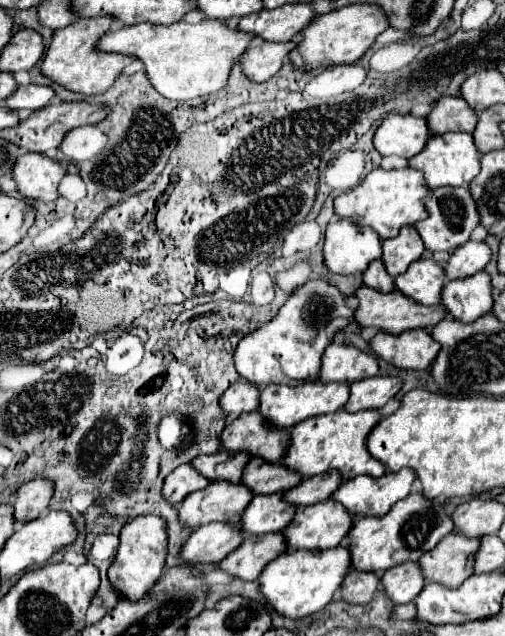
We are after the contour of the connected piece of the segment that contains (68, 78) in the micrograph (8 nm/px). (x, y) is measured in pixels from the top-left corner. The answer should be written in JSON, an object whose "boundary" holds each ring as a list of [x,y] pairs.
{"boundary":[[[79,18],[77,22],[59,28],[53,32],[53,40],[45,52],[43,64],[41,64],[41,72],[57,82],[59,86],[83,94],[83,96],[97,96],[103,94],[105,90],[109,90],[115,82],[115,78],[119,76],[119,72],[133,60],[131,56],[123,56],[123,54],[105,54],[99,52],[95,48],[95,44],[99,42],[99,38],[113,26],[113,18]]]}

